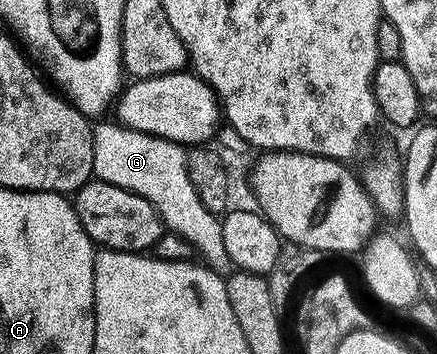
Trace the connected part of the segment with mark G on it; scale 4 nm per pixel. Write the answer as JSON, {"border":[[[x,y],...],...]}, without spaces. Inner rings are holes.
{"border":[[[113,120],[100,122],[96,123],[93,131],[93,143],[95,144],[93,178],[98,182],[122,186],[125,190],[143,196],[143,200],[150,202],[155,208],[155,212],[159,212],[162,222],[165,223],[166,231],[183,236],[183,240],[190,242],[199,258],[201,254],[200,261],[204,265],[222,276],[232,274],[235,267],[231,256],[227,256],[227,247],[223,245],[221,218],[212,214],[207,208],[203,208],[203,200],[199,200],[199,192],[195,192],[195,184],[191,184],[186,147],[182,146],[180,142],[172,142],[154,134],[144,134],[138,130],[132,130]]]}

